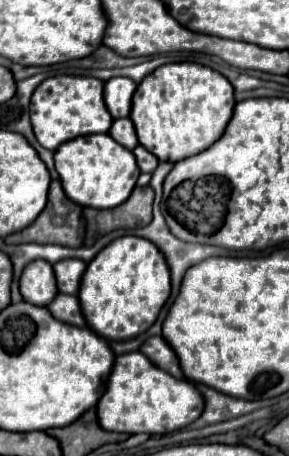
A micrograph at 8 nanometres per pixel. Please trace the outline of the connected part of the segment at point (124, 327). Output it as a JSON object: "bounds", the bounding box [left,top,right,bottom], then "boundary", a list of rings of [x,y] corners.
{"bounds":[78,236,170,340],"boundary":[[[120,236],[102,248],[82,276],[78,300],[90,330],[106,340],[130,340],[144,334],[170,298],[170,266],[156,244],[140,236]]]}

